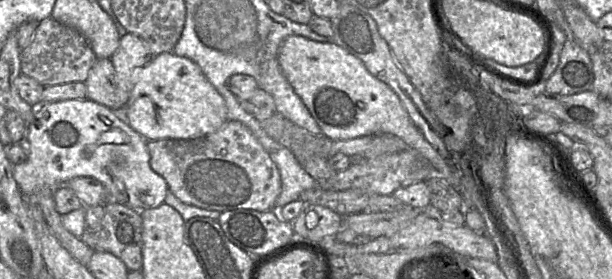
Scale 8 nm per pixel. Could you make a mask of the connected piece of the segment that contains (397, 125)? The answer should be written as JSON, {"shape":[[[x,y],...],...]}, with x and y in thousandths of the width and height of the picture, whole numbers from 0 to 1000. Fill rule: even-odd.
{"shape":[[[475,125],[464,140],[456,172],[454,219],[461,262],[498,369],[531,491],[569,502],[613,480],[645,484],[699,570],[711,606],[709,627],[725,634],[748,685],[748,634],[730,577],[673,437],[650,341],[609,272],[588,211],[544,151],[525,154]]]}

